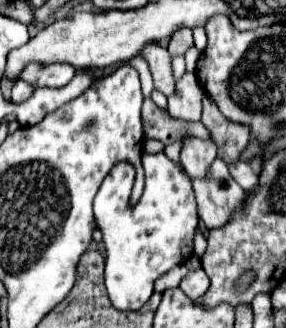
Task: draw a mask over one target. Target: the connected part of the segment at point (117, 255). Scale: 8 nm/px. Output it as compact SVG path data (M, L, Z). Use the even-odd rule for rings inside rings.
M161 154L142 155L145 190L135 206L115 212L115 168L103 180L95 202L95 224L105 244L105 286L117 310L139 310L153 294L153 284L177 264L185 264L193 254L193 238L199 226L197 202L191 178L181 166Z

